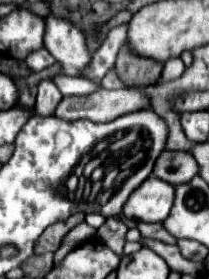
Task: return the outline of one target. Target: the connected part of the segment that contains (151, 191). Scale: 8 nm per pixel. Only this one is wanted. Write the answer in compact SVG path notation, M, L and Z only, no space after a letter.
M150 176L134 194L130 194L124 216L138 222L164 222L174 204L174 186Z

